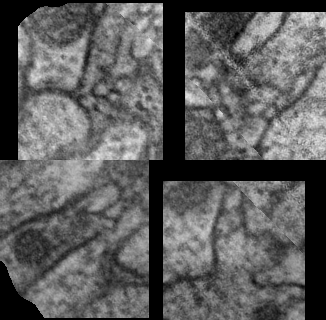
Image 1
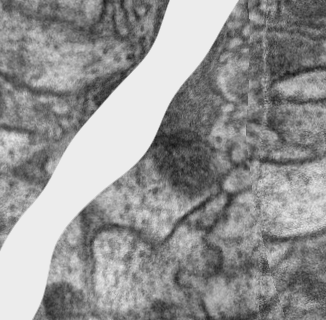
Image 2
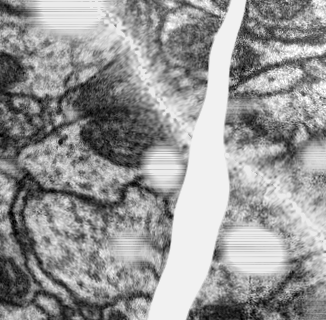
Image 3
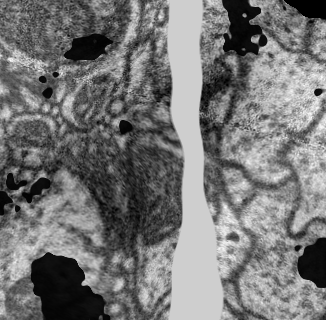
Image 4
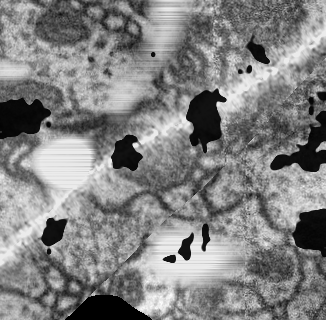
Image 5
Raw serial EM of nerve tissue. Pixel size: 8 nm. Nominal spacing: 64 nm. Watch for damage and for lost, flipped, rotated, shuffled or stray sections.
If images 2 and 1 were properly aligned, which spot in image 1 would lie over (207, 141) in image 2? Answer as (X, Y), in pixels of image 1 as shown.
(231, 149)

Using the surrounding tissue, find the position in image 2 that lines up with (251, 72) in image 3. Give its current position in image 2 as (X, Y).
(282, 74)

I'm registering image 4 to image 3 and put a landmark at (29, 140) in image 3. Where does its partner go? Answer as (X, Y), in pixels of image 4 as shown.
(136, 308)

